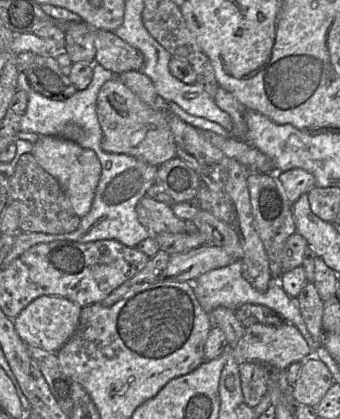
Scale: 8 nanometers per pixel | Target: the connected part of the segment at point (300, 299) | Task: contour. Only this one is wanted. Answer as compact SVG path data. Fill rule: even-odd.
M307 282L304 285L296 297L296 302L311 338L316 345L323 345L322 317L324 301L312 282Z

